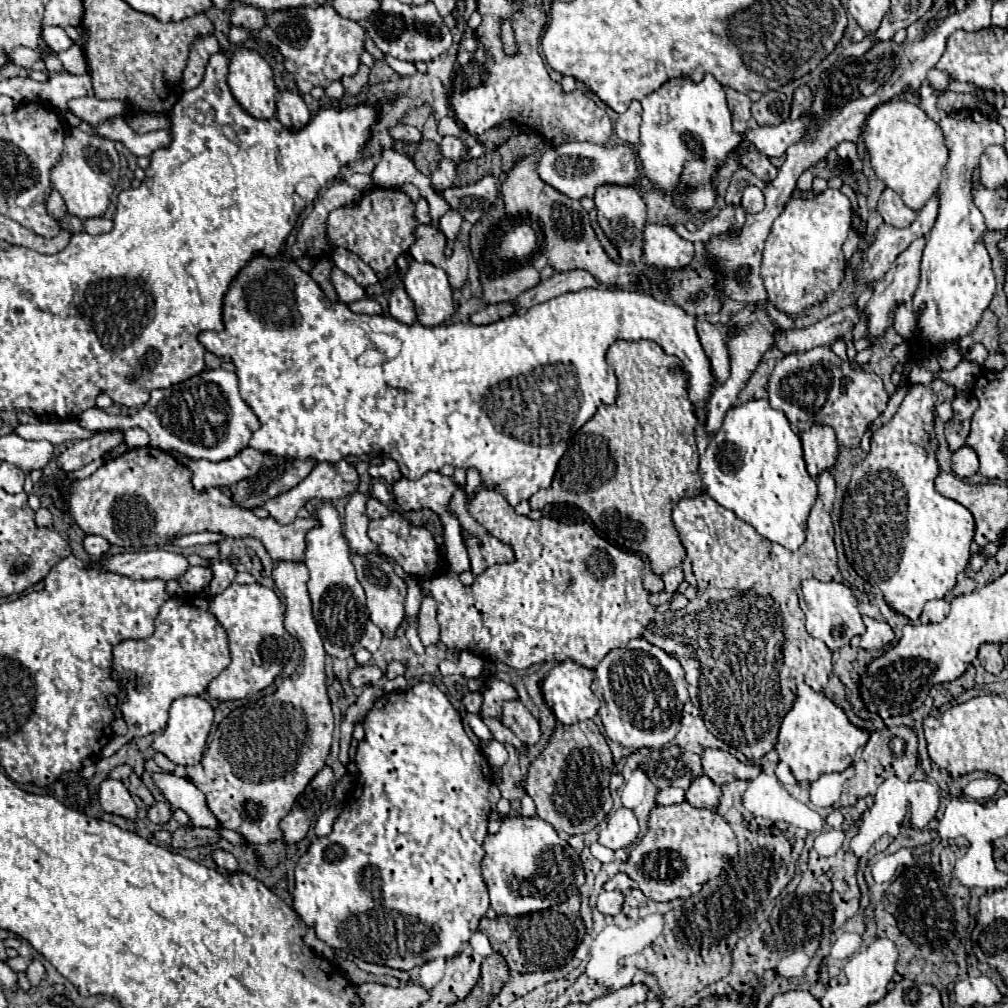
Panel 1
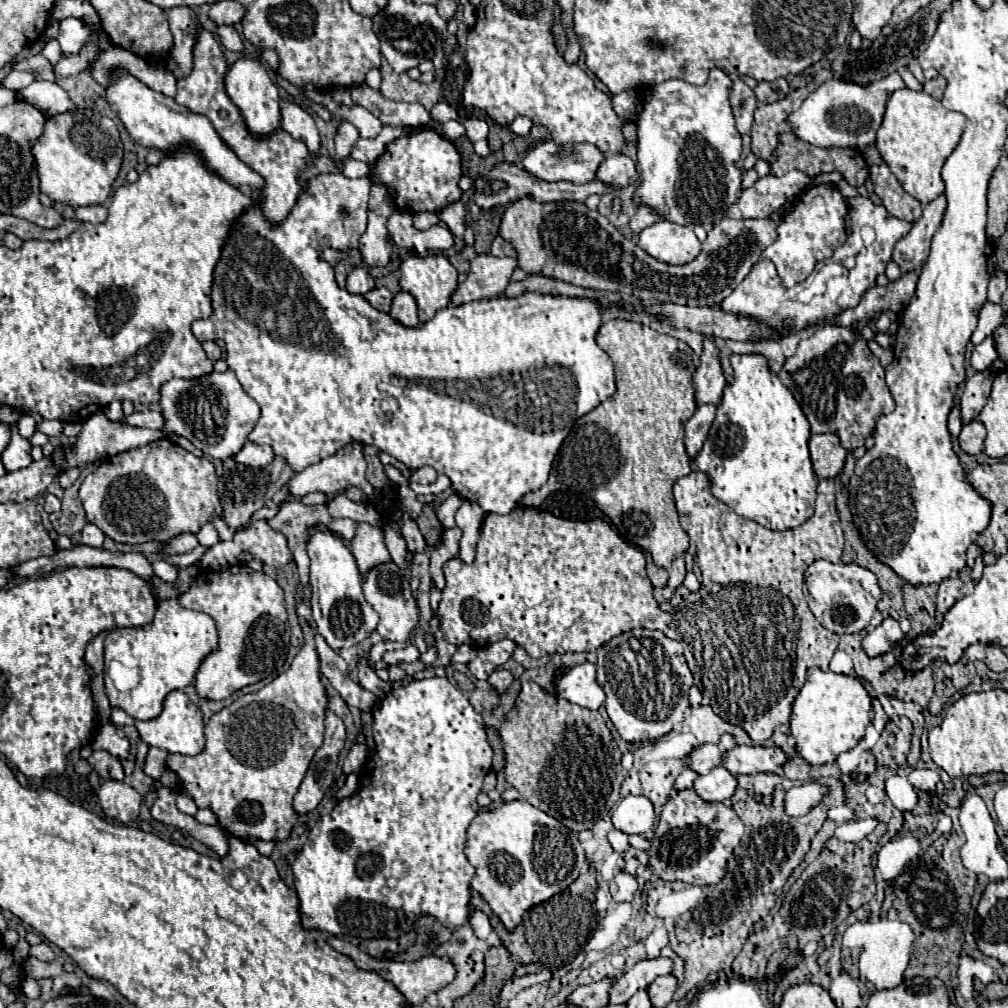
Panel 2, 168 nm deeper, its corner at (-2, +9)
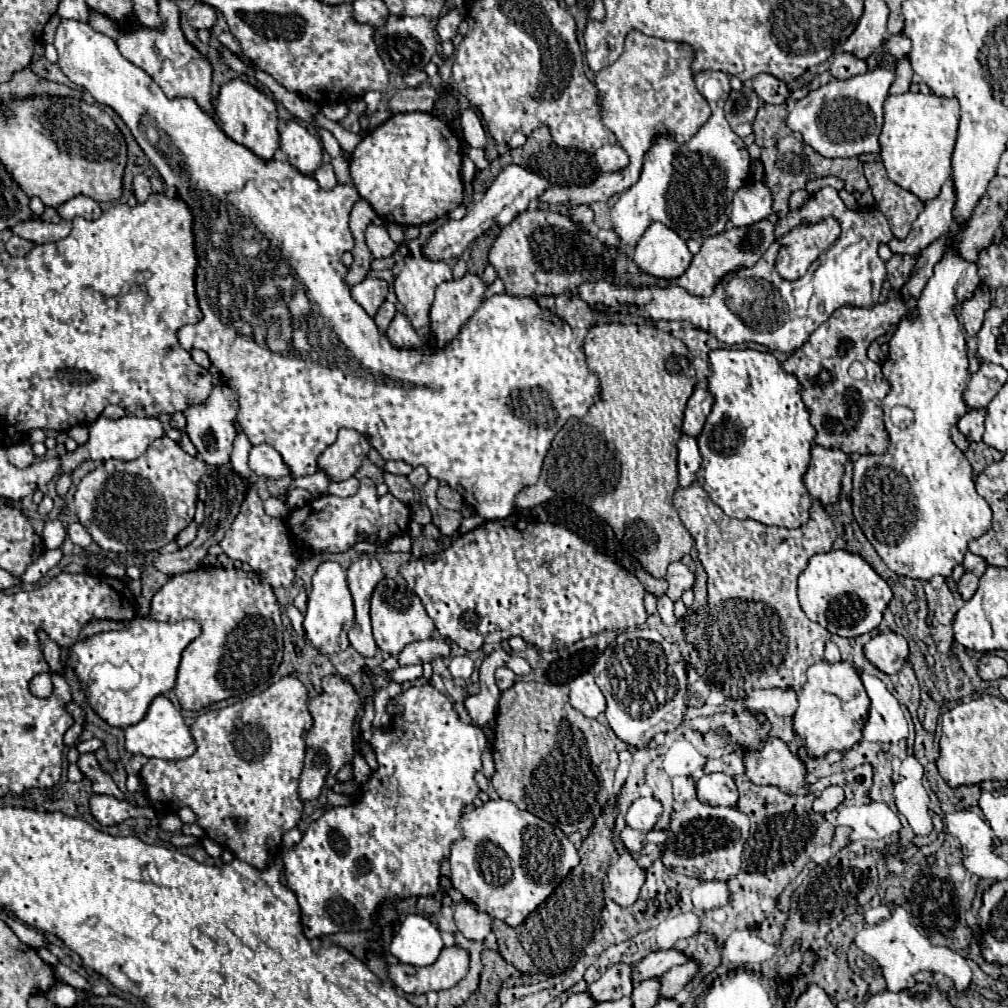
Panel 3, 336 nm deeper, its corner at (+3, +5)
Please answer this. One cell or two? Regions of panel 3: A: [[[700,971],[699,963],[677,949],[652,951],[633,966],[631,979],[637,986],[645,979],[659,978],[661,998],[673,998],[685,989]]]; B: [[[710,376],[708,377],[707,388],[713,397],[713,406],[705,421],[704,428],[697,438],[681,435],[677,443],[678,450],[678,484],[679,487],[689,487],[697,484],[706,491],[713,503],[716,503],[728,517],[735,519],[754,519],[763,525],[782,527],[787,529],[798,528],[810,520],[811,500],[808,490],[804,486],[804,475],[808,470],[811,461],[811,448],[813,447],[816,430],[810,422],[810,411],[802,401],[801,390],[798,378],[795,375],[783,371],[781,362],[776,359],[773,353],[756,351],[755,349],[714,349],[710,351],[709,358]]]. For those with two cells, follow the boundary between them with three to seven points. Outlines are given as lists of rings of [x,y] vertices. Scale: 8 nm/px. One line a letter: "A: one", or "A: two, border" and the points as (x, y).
A: two, border (691, 960), (672, 966), (659, 978)
B: two, border (697, 438), (696, 443), (701, 461), (696, 471), (695, 483)

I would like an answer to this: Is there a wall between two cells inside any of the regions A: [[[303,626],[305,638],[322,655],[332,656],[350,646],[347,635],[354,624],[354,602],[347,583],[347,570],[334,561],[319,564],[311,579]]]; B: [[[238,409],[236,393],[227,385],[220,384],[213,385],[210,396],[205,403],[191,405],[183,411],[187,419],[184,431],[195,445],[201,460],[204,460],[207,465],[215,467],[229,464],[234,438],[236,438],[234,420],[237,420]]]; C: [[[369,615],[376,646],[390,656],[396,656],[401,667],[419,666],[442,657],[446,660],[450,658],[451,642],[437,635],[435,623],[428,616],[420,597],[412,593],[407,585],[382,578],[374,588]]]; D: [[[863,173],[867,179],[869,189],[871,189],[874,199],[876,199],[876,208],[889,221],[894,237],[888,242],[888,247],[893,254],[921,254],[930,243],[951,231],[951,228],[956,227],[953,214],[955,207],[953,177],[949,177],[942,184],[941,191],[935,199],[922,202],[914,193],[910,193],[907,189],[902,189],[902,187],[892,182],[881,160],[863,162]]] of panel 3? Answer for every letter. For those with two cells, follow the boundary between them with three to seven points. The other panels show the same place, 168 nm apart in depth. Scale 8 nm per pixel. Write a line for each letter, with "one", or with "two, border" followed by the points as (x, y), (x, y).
A: one
B: one
C: two, border (436, 635), (410, 642), (396, 656)
D: two, border (925, 202), (904, 238), (898, 239), (893, 237)

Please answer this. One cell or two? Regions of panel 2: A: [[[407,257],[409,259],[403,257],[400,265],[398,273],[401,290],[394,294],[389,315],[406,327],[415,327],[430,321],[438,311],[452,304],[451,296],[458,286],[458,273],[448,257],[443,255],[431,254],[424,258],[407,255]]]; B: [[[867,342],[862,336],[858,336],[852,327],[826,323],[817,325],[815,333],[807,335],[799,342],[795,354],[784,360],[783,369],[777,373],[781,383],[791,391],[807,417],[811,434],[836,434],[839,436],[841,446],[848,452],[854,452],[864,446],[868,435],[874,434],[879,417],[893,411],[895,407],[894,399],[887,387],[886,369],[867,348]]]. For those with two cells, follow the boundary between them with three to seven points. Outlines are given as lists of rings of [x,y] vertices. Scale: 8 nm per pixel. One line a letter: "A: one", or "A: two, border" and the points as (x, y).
A: two, border (401, 290), (406, 290), (414, 299), (417, 306), (417, 318), (420, 322)
B: one

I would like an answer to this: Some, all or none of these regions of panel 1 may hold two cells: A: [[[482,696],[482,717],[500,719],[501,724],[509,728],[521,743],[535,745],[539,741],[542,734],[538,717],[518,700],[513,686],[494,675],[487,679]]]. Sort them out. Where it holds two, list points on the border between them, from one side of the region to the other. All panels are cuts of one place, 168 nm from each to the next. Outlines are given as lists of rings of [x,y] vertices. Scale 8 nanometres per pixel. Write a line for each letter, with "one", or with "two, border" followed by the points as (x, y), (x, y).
A: two, border (517, 699), (508, 699), (501, 706), (500, 718)

